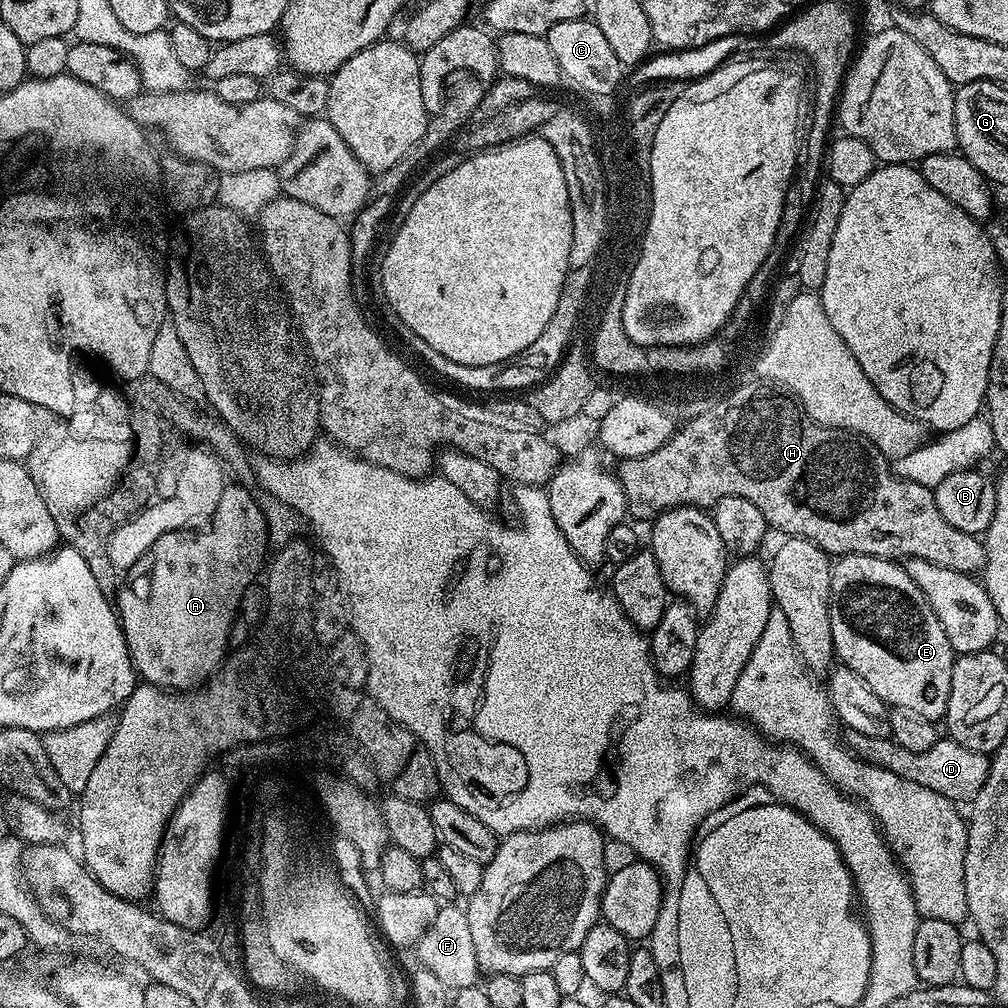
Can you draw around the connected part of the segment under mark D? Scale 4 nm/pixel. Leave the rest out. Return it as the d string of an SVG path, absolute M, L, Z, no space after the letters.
M847 730L842 739L850 751L874 766L882 766L882 770L890 770L890 774L898 774L898 778L906 778L909 782L918 782L918 786L926 786L926 790L934 790L934 794L942 794L942 798L964 806L972 801L982 790L988 777L989 757L983 752L966 750L951 738L939 738L928 750L911 751L900 746L890 735L870 738L870 734L858 734L858 730Z

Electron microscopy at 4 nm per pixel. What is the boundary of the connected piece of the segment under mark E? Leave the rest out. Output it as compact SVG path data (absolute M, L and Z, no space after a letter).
M854 553L841 556L832 565L832 597L830 598L830 630L834 638L835 659L854 674L858 674L882 698L896 708L905 707L922 714L928 720L939 721L948 708L950 674L954 653L938 614L918 590L903 563L883 556Z

